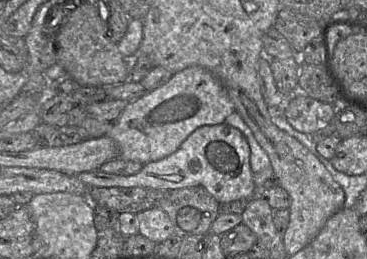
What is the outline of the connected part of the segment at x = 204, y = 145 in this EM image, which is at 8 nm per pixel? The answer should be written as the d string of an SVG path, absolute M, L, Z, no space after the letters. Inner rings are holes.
M226 123L197 128L177 151L161 160L143 164L135 175L118 176L95 170L82 172L77 177L87 187L180 189L202 186L219 204L240 199L250 200L255 190L248 142L238 129Z

